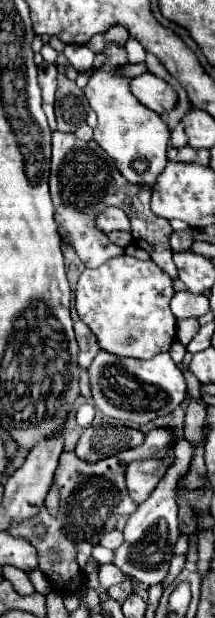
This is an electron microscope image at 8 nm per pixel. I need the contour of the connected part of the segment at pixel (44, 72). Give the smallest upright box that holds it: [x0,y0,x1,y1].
[38,62,58,130]

